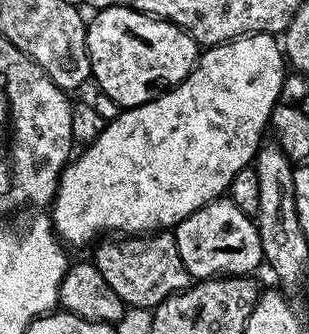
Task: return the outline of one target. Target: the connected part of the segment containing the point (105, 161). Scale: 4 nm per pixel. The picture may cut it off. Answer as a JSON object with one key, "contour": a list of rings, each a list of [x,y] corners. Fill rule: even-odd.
{"contour":[[[255,32],[248,36],[240,36],[237,40],[226,40],[223,44],[207,47],[194,63],[194,69],[176,87],[155,96],[154,99],[140,105],[139,108],[119,111],[118,116],[107,123],[102,133],[91,139],[82,148],[84,149],[82,156],[75,155],[67,163],[58,178],[58,189],[54,194],[49,212],[51,211],[50,216],[54,219],[53,231],[60,237],[61,243],[63,245],[71,244],[74,248],[82,248],[85,244],[90,243],[93,245],[99,239],[98,232],[106,232],[102,234],[157,234],[163,230],[173,229],[175,224],[188,218],[188,214],[200,210],[200,206],[219,199],[229,189],[236,173],[255,159],[256,153],[259,151],[259,149],[257,150],[258,143],[262,140],[262,131],[265,128],[267,131],[270,116],[284,95],[282,83],[288,75],[288,61],[284,55],[283,45],[279,41],[277,44],[274,40],[277,39],[271,33]]]}

